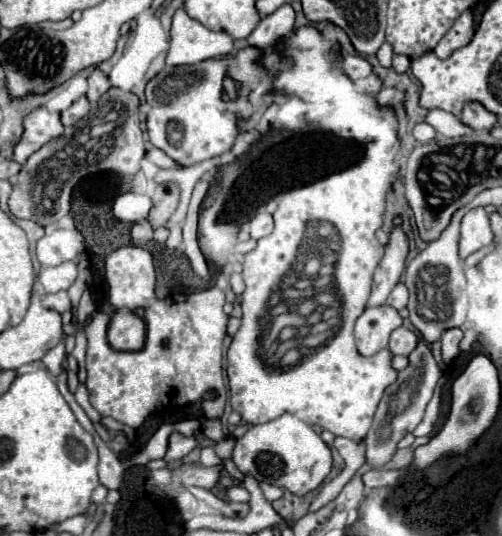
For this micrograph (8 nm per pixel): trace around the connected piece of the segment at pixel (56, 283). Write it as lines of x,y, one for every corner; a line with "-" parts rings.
66,261
56,267
44,267
38,277
38,281
46,289
46,293
58,293
62,289
68,289
74,283
74,279
76,279
76,263
74,261

